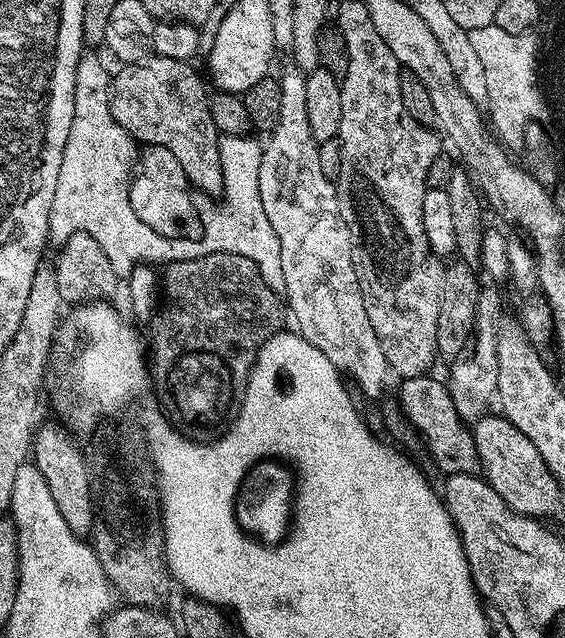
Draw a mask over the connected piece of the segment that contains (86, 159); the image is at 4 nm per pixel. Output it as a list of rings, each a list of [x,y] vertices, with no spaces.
[[[84,52],[78,60],[74,80],[74,120],[70,124],[70,136],[66,136],[62,168],[58,168],[58,188],[54,188],[54,204],[50,204],[48,237],[53,243],[63,244],[76,232],[89,233],[102,244],[102,252],[106,252],[106,260],[110,260],[117,276],[128,276],[140,263],[167,264],[174,262],[174,255],[166,254],[169,239],[142,224],[139,209],[130,204],[128,191],[138,150],[132,135],[122,128],[122,124],[118,124],[118,120],[114,120],[110,112],[110,70],[104,67],[103,60],[96,54],[99,53]]]

